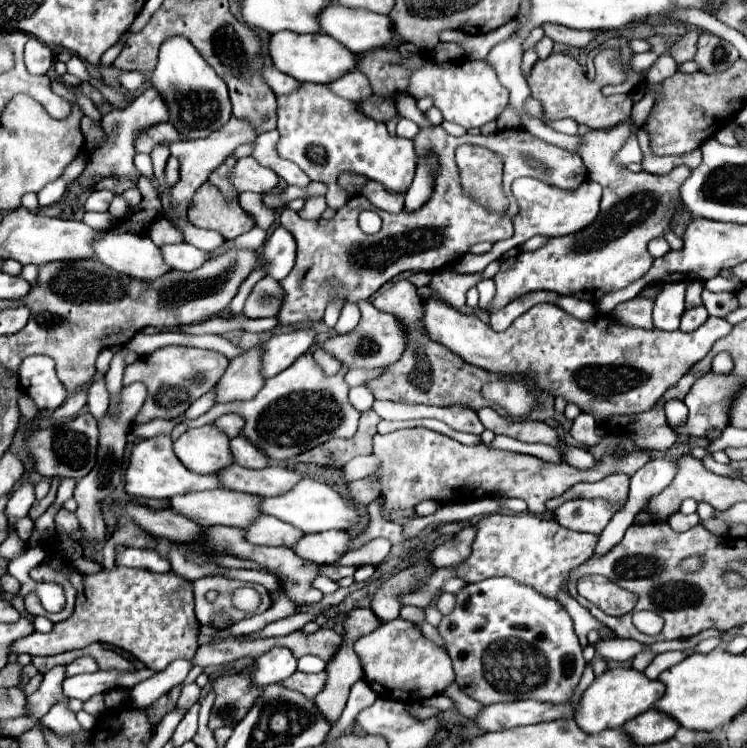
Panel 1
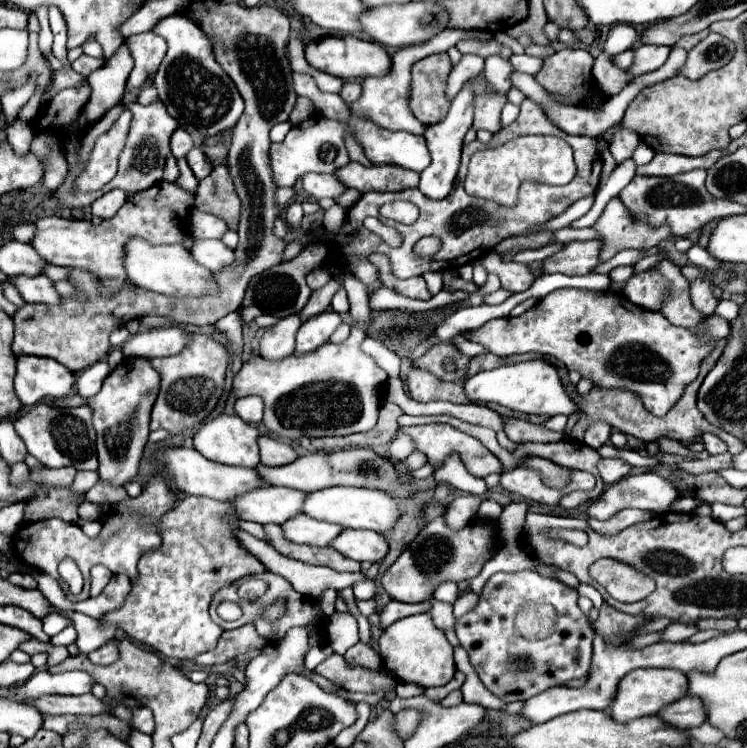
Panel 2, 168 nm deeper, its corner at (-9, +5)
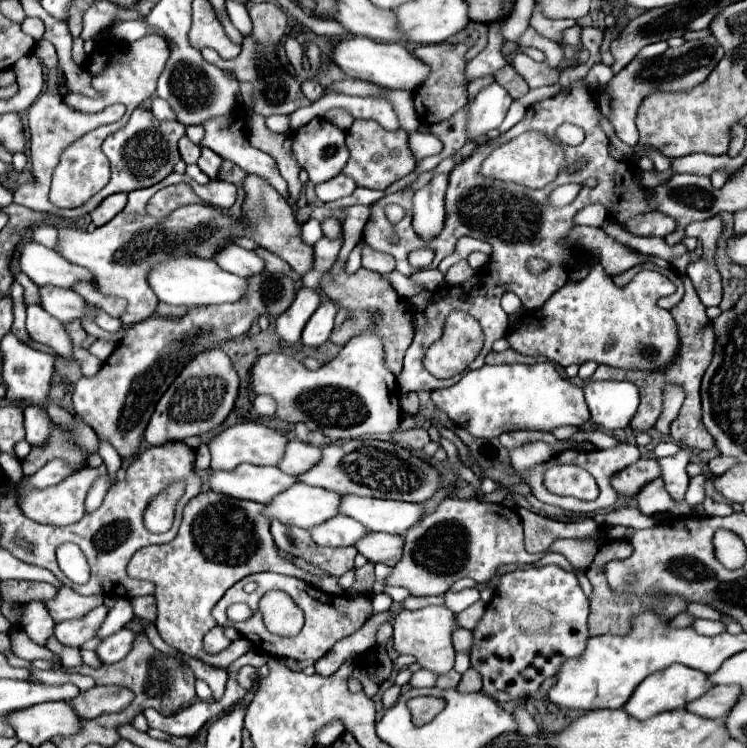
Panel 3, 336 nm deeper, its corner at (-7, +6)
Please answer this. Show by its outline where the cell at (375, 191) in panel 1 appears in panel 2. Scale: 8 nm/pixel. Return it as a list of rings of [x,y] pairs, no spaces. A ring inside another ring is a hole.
[[[350,161],[346,167],[336,171],[336,177],[344,185],[348,185],[352,189],[358,189],[360,193],[368,193],[368,191],[404,191],[404,189],[410,189],[410,187],[418,185],[418,173],[416,171],[408,171],[408,169],[396,167],[396,165],[370,165],[370,167],[364,167],[360,163]]]

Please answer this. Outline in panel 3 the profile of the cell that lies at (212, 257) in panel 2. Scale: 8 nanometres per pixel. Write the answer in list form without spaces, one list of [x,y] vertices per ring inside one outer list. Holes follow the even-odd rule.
[[[226,244],[214,252],[212,258],[222,270],[238,274],[242,278],[248,278],[250,274],[262,272],[264,270],[264,260],[258,258],[254,252],[244,250],[236,244]]]

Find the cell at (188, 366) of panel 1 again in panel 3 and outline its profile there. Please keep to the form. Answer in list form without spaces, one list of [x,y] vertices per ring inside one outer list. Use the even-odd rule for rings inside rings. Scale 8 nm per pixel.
[[[218,346],[196,354],[158,400],[150,424],[144,432],[144,440],[152,446],[160,446],[168,440],[200,436],[204,432],[218,428],[228,416],[228,412],[234,408],[238,382],[240,380],[236,370],[232,368],[230,358]]]

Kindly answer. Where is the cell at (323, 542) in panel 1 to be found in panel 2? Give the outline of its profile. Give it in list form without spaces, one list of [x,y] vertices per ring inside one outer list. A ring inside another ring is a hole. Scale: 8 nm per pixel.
[[[344,529],[332,543],[336,551],[342,555],[354,559],[354,561],[370,561],[376,563],[386,557],[388,553],[388,541],[382,533],[376,531],[356,531],[356,529]]]

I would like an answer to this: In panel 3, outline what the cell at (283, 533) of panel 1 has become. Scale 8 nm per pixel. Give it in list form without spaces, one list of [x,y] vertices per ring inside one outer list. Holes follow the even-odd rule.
[[[336,516],[310,528],[310,536],[318,546],[352,546],[366,532],[360,522],[346,516]]]

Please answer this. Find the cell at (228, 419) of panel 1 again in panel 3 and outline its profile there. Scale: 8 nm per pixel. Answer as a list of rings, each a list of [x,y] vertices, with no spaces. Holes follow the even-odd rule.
[[[256,396],[252,400],[252,408],[258,416],[274,416],[274,400],[270,396]]]

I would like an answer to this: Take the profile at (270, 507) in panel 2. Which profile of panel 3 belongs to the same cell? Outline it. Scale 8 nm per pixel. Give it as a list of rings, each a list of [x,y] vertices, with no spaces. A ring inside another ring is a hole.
[[[292,484],[288,490],[274,496],[262,514],[266,518],[278,518],[282,524],[310,528],[338,514],[338,498],[324,488],[312,488],[306,484]]]

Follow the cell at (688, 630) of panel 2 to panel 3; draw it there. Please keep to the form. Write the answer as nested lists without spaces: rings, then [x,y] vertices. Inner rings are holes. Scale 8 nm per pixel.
[[[694,620],[690,624],[698,634],[704,634],[704,636],[716,636],[720,632],[726,630],[726,626],[722,622],[712,622],[712,620]]]

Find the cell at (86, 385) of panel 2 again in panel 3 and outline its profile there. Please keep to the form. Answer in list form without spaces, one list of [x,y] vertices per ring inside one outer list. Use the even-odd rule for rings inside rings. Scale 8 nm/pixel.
[[[96,340],[96,342],[90,346],[90,352],[92,352],[94,356],[98,356],[102,362],[106,362],[108,356],[114,352],[114,346],[112,346],[110,342],[106,342],[106,340]]]

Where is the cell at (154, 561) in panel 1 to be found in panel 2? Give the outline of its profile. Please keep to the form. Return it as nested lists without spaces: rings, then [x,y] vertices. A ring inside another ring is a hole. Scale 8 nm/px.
[[[158,471],[158,473],[150,475],[148,483],[144,485],[144,489],[138,497],[124,499],[116,505],[112,515],[102,523],[102,531],[98,533],[98,537],[92,539],[92,537],[84,535],[84,531],[74,523],[60,521],[60,519],[48,519],[48,521],[22,525],[18,529],[18,533],[14,535],[14,539],[16,539],[14,547],[16,545],[16,553],[26,565],[44,571],[44,573],[56,577],[58,581],[60,581],[58,563],[64,557],[72,557],[80,565],[80,571],[84,573],[86,583],[84,583],[84,589],[80,595],[74,596],[68,593],[67,597],[72,601],[82,601],[82,599],[90,597],[90,567],[96,563],[108,565],[108,569],[112,573],[122,573],[122,575],[128,575],[130,579],[136,579],[138,557],[148,549],[160,547],[158,521],[164,513],[174,509],[174,505],[176,505],[176,493],[170,489],[168,481],[164,479],[164,473]],[[86,591],[88,591],[88,595],[86,595]]]

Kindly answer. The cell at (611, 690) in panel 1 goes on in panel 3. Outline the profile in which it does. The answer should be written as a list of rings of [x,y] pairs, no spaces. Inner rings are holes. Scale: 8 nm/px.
[[[672,664],[666,670],[660,670],[656,674],[646,676],[636,690],[632,692],[630,700],[624,704],[624,712],[630,714],[636,720],[646,720],[658,712],[662,712],[660,708],[684,708],[690,700],[702,696],[706,690],[710,690],[710,682],[706,682],[706,674],[682,664]]]

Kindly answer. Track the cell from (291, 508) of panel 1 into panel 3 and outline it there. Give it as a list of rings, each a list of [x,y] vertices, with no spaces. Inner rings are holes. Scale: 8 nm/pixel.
[[[346,494],[338,506],[340,514],[350,516],[374,532],[404,534],[410,526],[422,520],[422,504],[398,502],[398,500],[380,500],[368,496]]]

